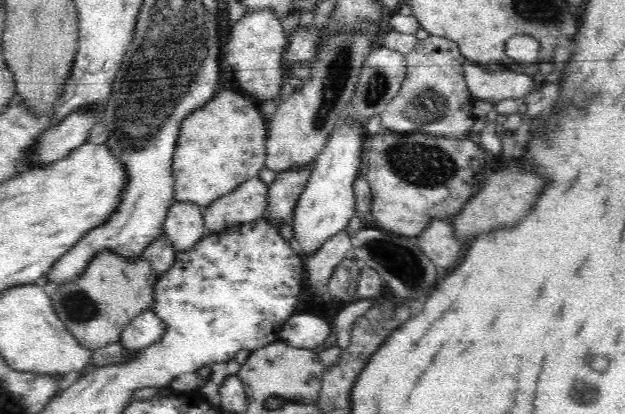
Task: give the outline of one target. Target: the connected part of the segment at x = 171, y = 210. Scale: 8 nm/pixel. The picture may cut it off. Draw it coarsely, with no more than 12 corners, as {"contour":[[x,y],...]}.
{"contour":[[175,202],[163,234],[175,252],[190,250],[206,235],[203,208]]}

